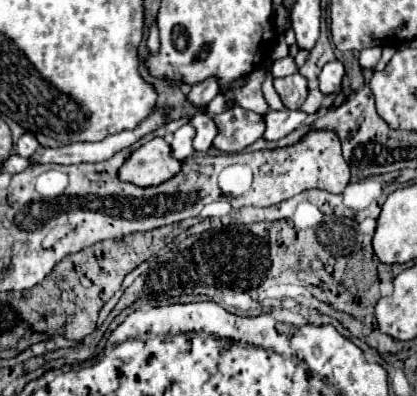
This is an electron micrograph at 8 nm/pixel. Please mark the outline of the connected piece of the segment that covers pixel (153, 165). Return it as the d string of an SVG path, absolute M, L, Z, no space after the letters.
M153 138L139 150L133 150L121 166L119 178L135 186L155 186L181 170L181 162L171 156L171 144L165 138Z

